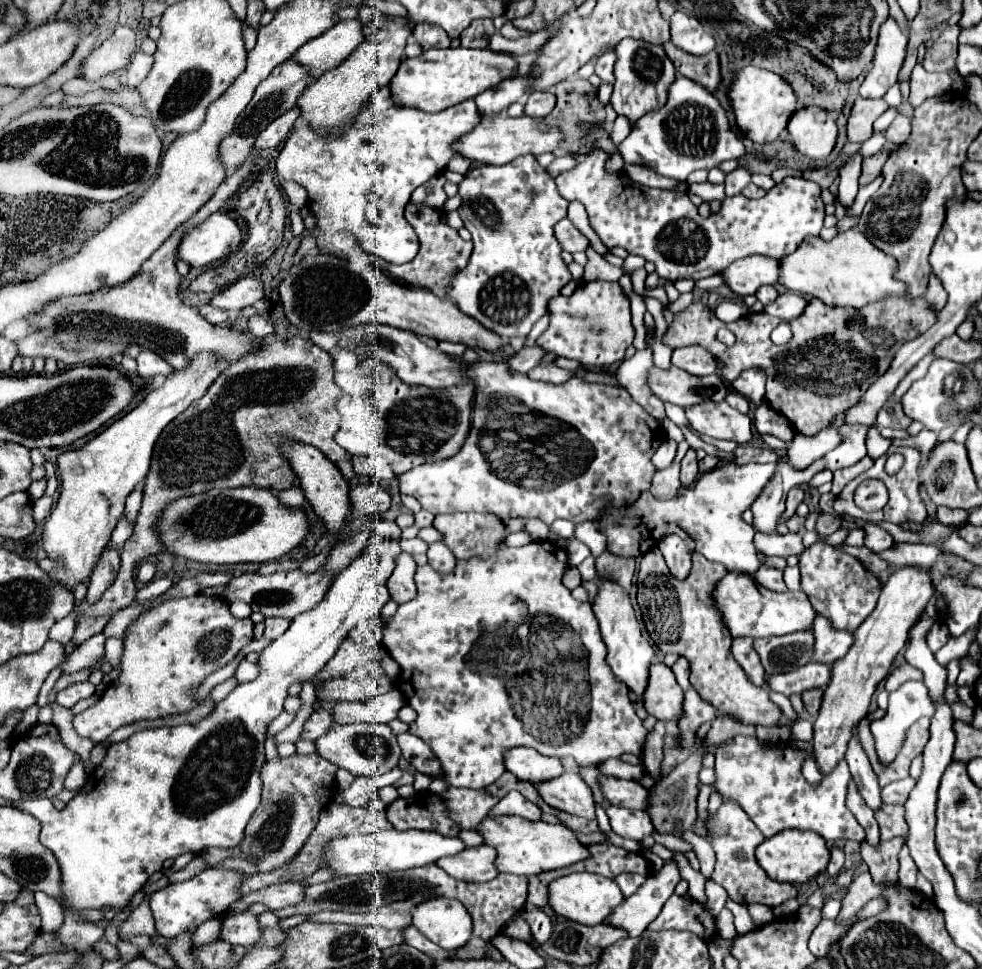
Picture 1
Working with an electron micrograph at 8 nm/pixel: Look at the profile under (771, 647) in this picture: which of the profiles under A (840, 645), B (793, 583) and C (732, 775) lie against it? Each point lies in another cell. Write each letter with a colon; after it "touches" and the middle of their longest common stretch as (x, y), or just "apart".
A: touches (813, 644)
B: apart
C: apart

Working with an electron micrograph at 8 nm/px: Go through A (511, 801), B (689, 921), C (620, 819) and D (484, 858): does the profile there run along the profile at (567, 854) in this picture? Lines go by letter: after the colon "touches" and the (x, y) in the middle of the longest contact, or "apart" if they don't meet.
A: touches (514, 815)
B: apart
C: apart
D: touches (496, 855)

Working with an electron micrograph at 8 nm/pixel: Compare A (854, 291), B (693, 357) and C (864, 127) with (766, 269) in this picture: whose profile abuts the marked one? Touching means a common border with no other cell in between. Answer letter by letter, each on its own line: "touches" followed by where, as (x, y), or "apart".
A: touches (780, 270)
B: apart
C: apart

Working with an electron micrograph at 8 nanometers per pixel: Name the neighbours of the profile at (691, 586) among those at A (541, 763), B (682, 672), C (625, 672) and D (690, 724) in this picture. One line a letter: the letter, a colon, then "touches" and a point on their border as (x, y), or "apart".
A: apart
B: touches (689, 670)
C: touches (654, 646)
D: touches (705, 699)

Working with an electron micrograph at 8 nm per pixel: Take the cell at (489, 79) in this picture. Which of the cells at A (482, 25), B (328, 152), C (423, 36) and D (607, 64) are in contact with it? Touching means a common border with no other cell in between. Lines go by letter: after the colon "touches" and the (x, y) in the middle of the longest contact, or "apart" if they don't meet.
A: touches (473, 47)
B: touches (429, 111)
C: touches (436, 48)
D: apart

